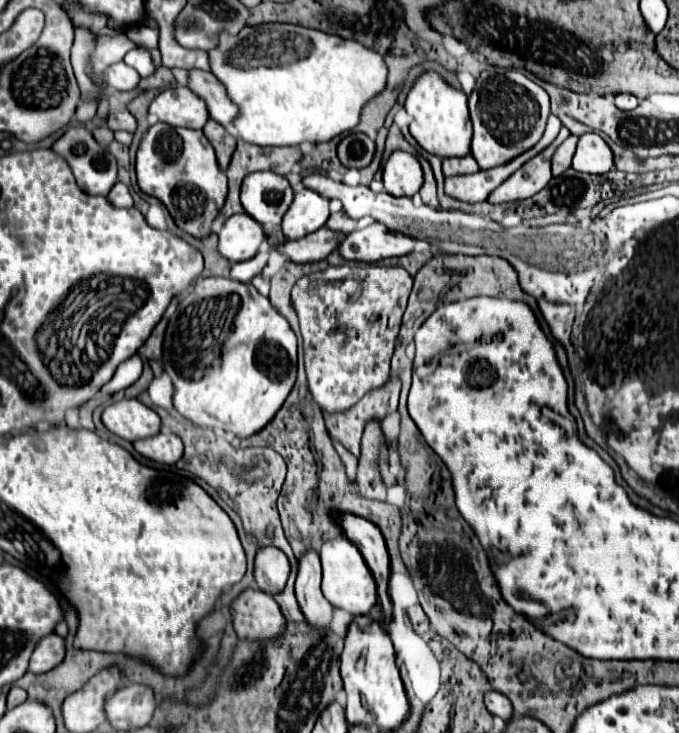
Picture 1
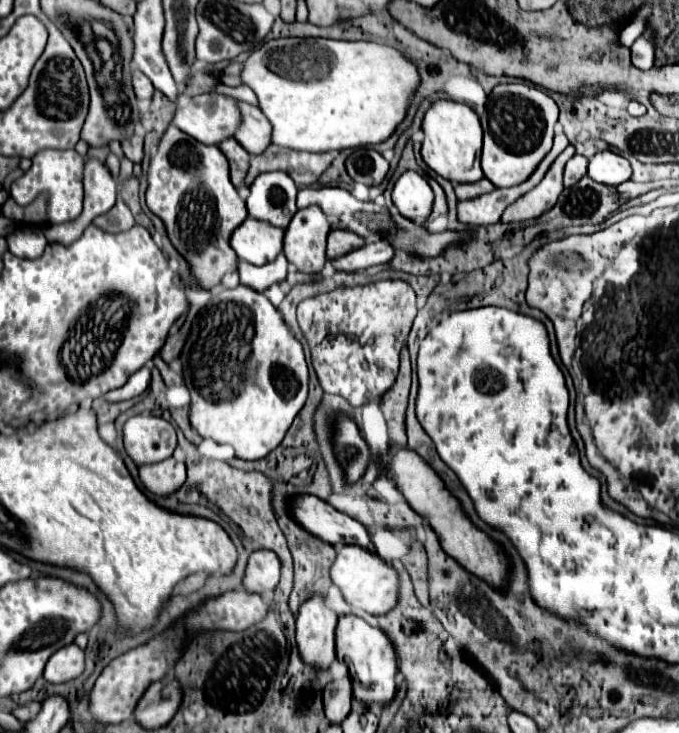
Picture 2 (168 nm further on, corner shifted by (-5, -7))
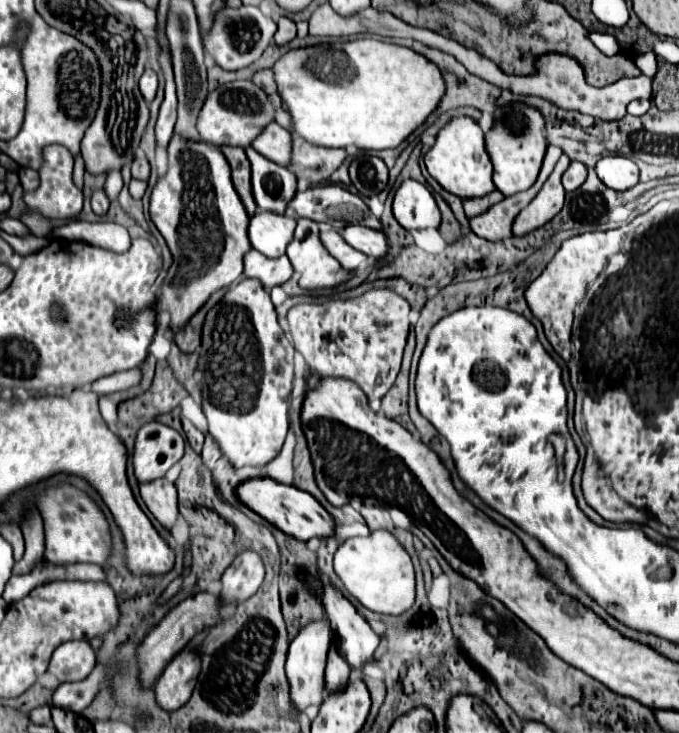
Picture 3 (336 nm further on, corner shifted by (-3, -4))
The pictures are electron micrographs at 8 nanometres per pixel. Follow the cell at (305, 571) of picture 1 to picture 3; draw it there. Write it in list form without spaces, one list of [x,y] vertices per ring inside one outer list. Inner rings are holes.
[[[313,621],[301,629],[301,633],[291,641],[285,673],[289,681],[289,699],[297,711],[305,711],[309,705],[321,705],[325,699],[325,661],[331,643],[331,633],[327,621]]]

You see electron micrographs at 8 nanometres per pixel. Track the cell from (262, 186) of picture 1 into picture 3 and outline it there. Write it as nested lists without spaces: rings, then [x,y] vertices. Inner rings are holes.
[[[247,147],[245,151],[251,163],[251,183],[257,207],[263,211],[285,213],[287,203],[295,195],[297,177],[287,167],[281,167],[257,153],[253,147]]]

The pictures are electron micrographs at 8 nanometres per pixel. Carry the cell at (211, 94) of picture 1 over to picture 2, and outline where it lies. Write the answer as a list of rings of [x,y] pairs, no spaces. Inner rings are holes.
[[[237,100],[237,108],[241,112],[241,124],[235,132],[235,140],[249,152],[257,154],[269,146],[269,120],[265,120],[263,112],[257,106],[251,106],[243,100]]]

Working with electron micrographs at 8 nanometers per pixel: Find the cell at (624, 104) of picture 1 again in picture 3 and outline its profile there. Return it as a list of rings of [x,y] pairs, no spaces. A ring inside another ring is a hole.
[[[639,99],[639,101],[631,101],[627,111],[629,111],[629,115],[645,115],[649,111],[649,107],[651,107],[651,99]]]

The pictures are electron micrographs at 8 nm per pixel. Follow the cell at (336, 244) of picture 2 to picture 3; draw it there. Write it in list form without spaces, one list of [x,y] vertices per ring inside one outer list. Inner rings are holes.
[[[351,225],[351,227],[345,227],[341,233],[343,233],[343,239],[351,247],[359,249],[361,253],[367,253],[367,257],[371,257],[371,259],[379,261],[379,259],[385,259],[389,253],[387,235],[383,231]]]

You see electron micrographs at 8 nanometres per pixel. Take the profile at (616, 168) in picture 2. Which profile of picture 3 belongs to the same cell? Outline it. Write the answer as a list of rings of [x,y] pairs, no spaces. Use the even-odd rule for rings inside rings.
[[[603,157],[603,159],[597,163],[597,167],[595,167],[599,179],[601,179],[609,189],[627,191],[627,189],[631,189],[631,187],[635,187],[635,185],[639,183],[639,167],[637,167],[629,157],[617,157],[617,159],[613,161],[613,167],[615,167],[615,169],[621,167],[623,175],[617,177],[611,169],[607,169],[607,157]]]

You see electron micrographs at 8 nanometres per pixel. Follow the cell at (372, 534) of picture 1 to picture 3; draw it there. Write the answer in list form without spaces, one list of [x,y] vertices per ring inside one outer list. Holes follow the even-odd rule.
[[[253,477],[239,483],[235,489],[235,495],[245,507],[249,507],[257,515],[261,515],[265,521],[281,529],[285,535],[291,535],[299,541],[307,541],[311,537],[327,537],[335,529],[331,515],[315,501],[315,497],[293,485],[283,485],[269,477]]]

